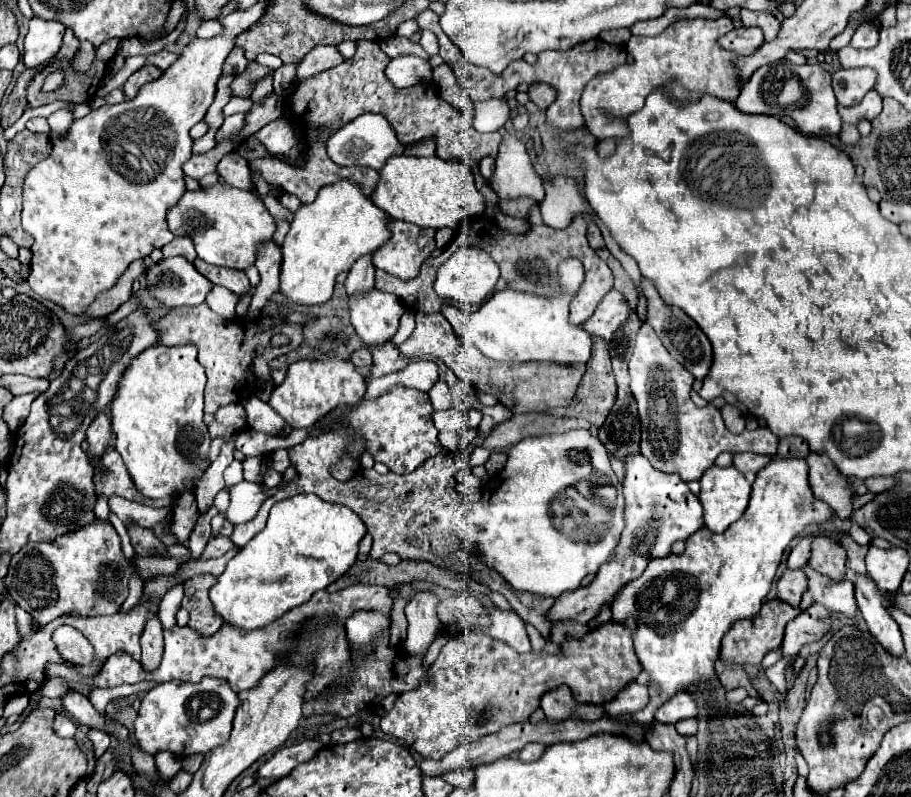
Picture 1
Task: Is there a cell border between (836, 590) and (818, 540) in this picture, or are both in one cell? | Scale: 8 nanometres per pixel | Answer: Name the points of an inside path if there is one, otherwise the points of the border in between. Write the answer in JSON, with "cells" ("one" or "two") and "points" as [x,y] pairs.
{"cells":"two","points":[[807,566],[835,581],[842,581],[845,578]]}

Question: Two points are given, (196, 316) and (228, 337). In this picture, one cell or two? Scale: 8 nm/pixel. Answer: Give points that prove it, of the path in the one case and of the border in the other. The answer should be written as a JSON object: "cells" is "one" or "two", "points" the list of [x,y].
{"cells":"one","points":[[208,329]]}

